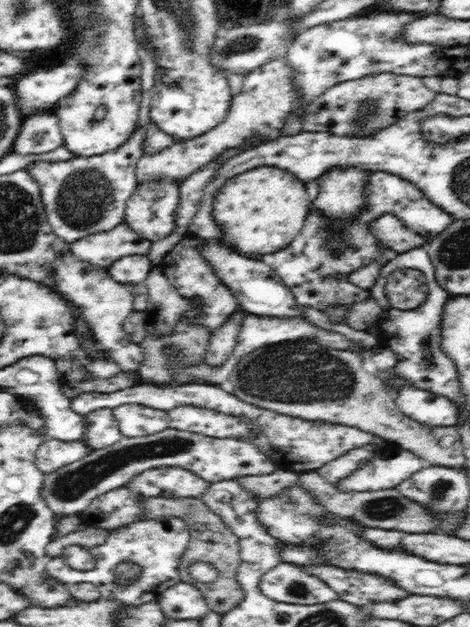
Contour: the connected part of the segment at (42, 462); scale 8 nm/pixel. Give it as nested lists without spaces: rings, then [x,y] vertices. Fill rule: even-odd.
[[[47,438],[38,446],[36,451],[36,467],[44,474],[60,470],[61,467],[70,465],[70,463],[74,463],[74,461],[78,461],[90,453],[90,448],[86,449],[86,446],[84,439],[64,441]]]

